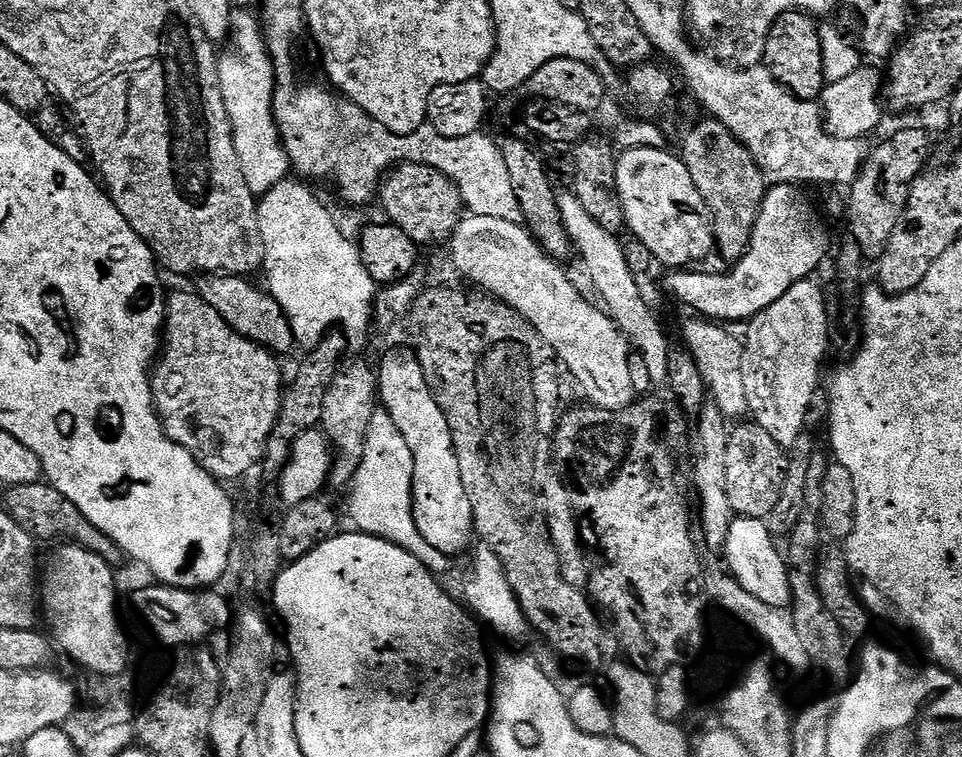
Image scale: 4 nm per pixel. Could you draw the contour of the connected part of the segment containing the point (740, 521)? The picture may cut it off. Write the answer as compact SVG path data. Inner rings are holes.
M736 516L733 519L728 537L722 549L723 555L728 555L727 571L731 579L743 587L748 594L760 599L764 603L783 605L789 599L789 577L785 557L780 557L776 549L773 533L769 532L764 520L755 520L749 516ZM784 600L784 603L782 603Z

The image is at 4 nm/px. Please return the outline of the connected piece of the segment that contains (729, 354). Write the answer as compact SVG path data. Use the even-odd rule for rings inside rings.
M692 318L696 320L688 320L684 324L684 344L683 347L687 349L687 351L691 352L692 357L694 358L696 365L698 366L698 370L702 374L702 378L704 379L704 386L705 389L710 393L711 399L714 403L724 412L724 415L729 418L735 418L735 416L745 415L748 412L748 403L746 402L746 386L742 382L742 358L744 357L744 345L738 339L735 340L734 337L731 336L730 333L727 332L727 327L721 326L719 323L716 322L709 322L707 319L704 318Z

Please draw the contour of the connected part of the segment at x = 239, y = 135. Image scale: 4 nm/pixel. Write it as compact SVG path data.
M236 8L232 11L232 43L234 42L234 56L224 55L217 61L219 66L219 85L222 88L222 98L226 105L227 116L230 118L232 137L234 138L234 150L238 150L238 163L242 166L242 174L246 174L246 186L257 198L264 195L278 182L289 179L290 165L284 144L280 141L280 131L272 114L272 98L275 88L275 72L272 58L266 46L263 25L254 15L244 8Z

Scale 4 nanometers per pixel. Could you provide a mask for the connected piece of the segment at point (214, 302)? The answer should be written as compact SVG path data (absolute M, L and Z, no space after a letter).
M204 274L199 277L198 291L206 306L214 306L218 314L222 314L225 322L238 334L242 334L247 340L253 340L255 344L261 344L273 354L288 352L294 348L292 327L278 302L272 297L272 293L251 284L251 279L231 274Z

